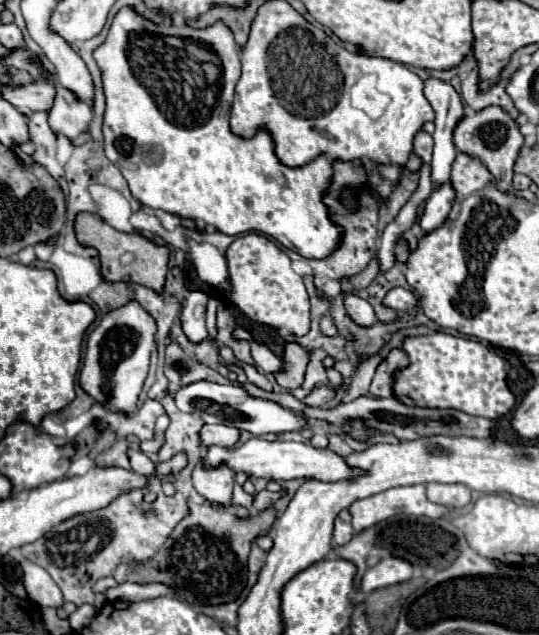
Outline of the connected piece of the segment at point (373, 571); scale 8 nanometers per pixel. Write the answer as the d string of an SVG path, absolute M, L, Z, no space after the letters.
M383 558L361 578L361 592L373 592L377 588L387 588L393 584L407 582L413 574L413 566L401 558Z

